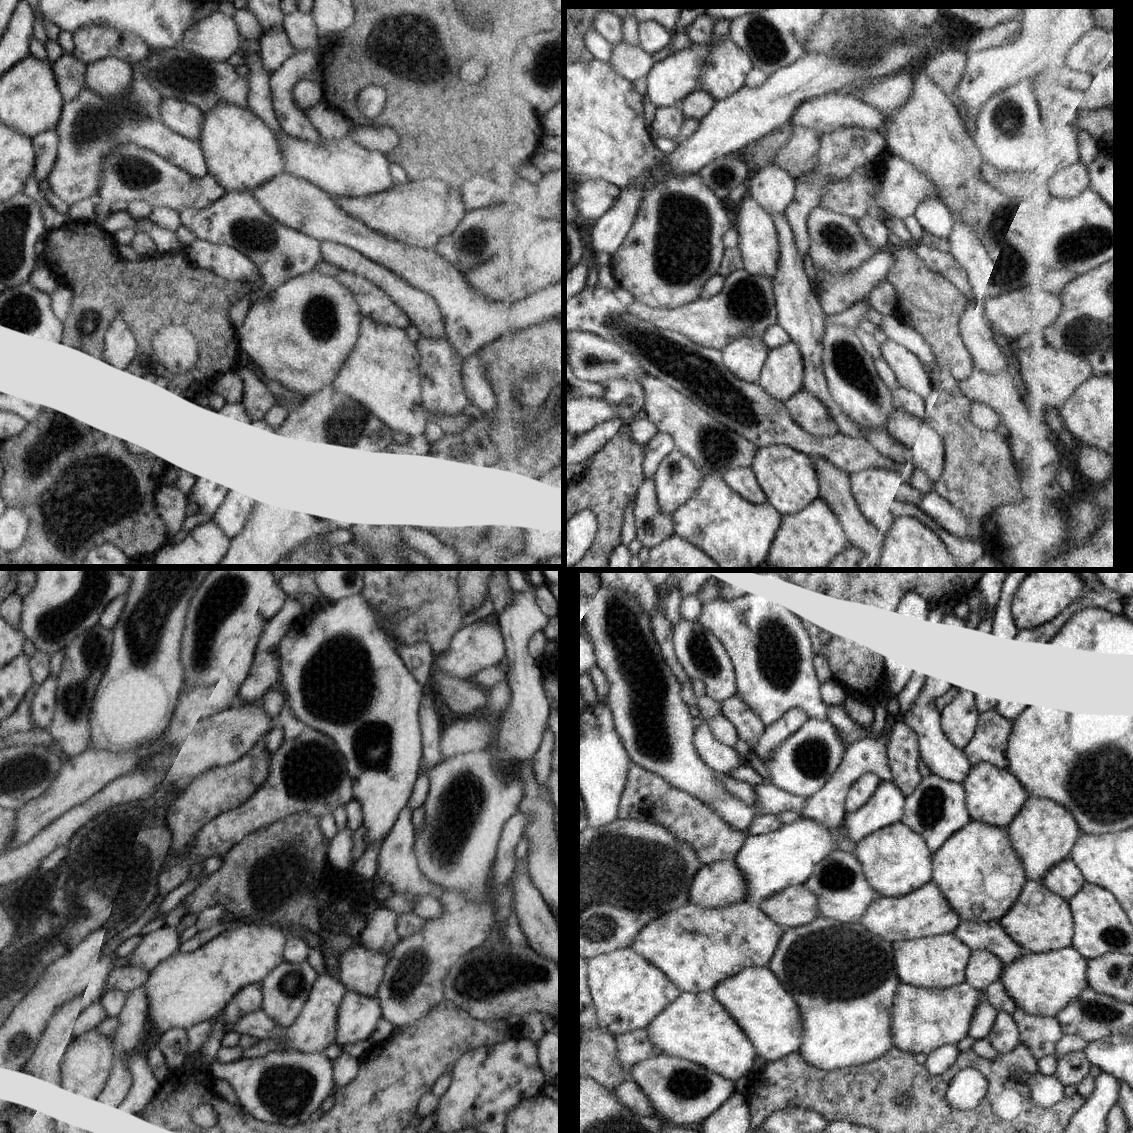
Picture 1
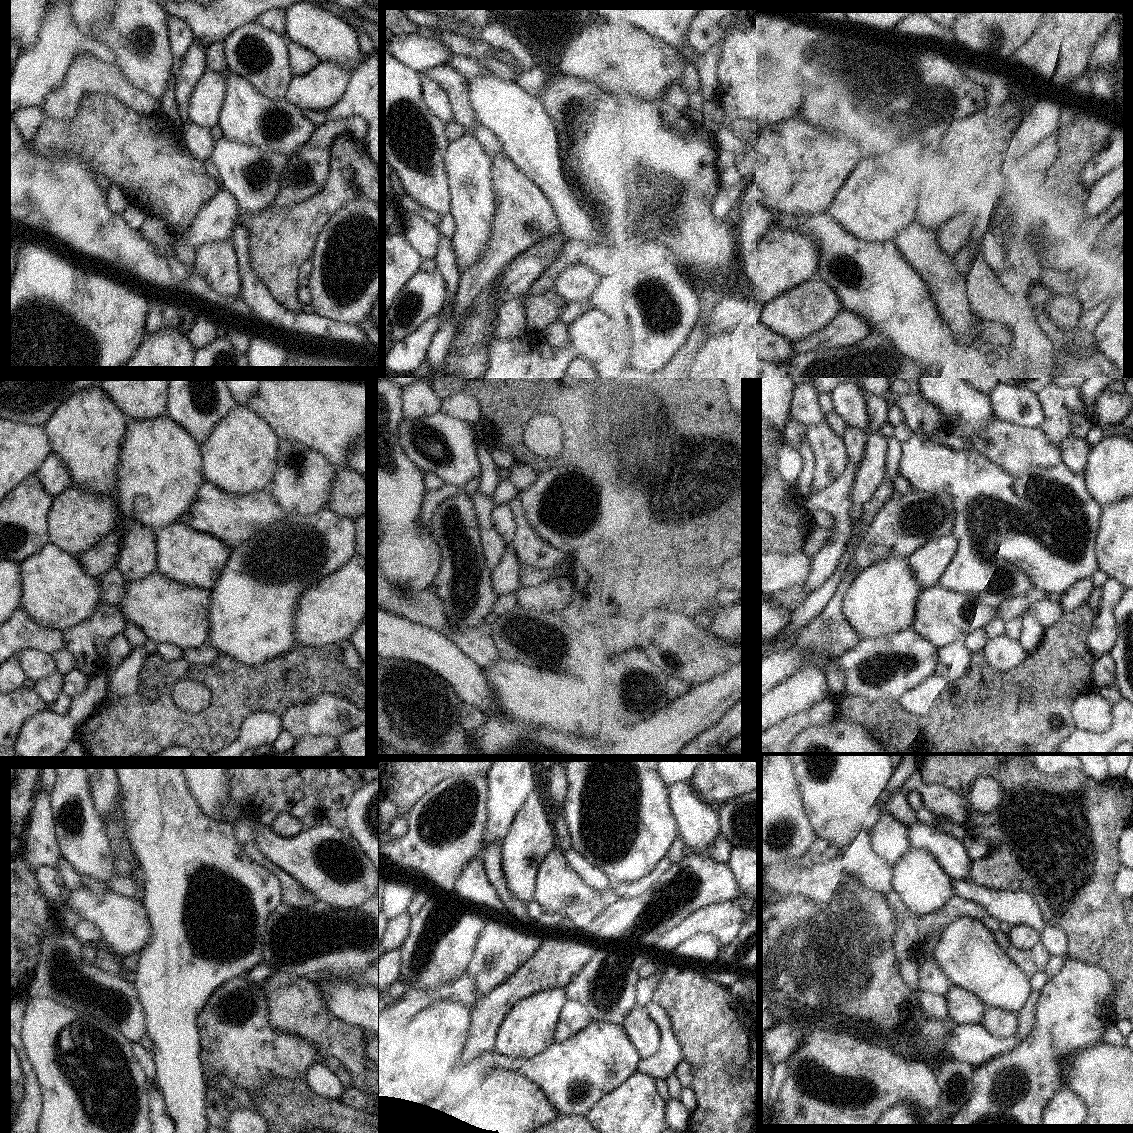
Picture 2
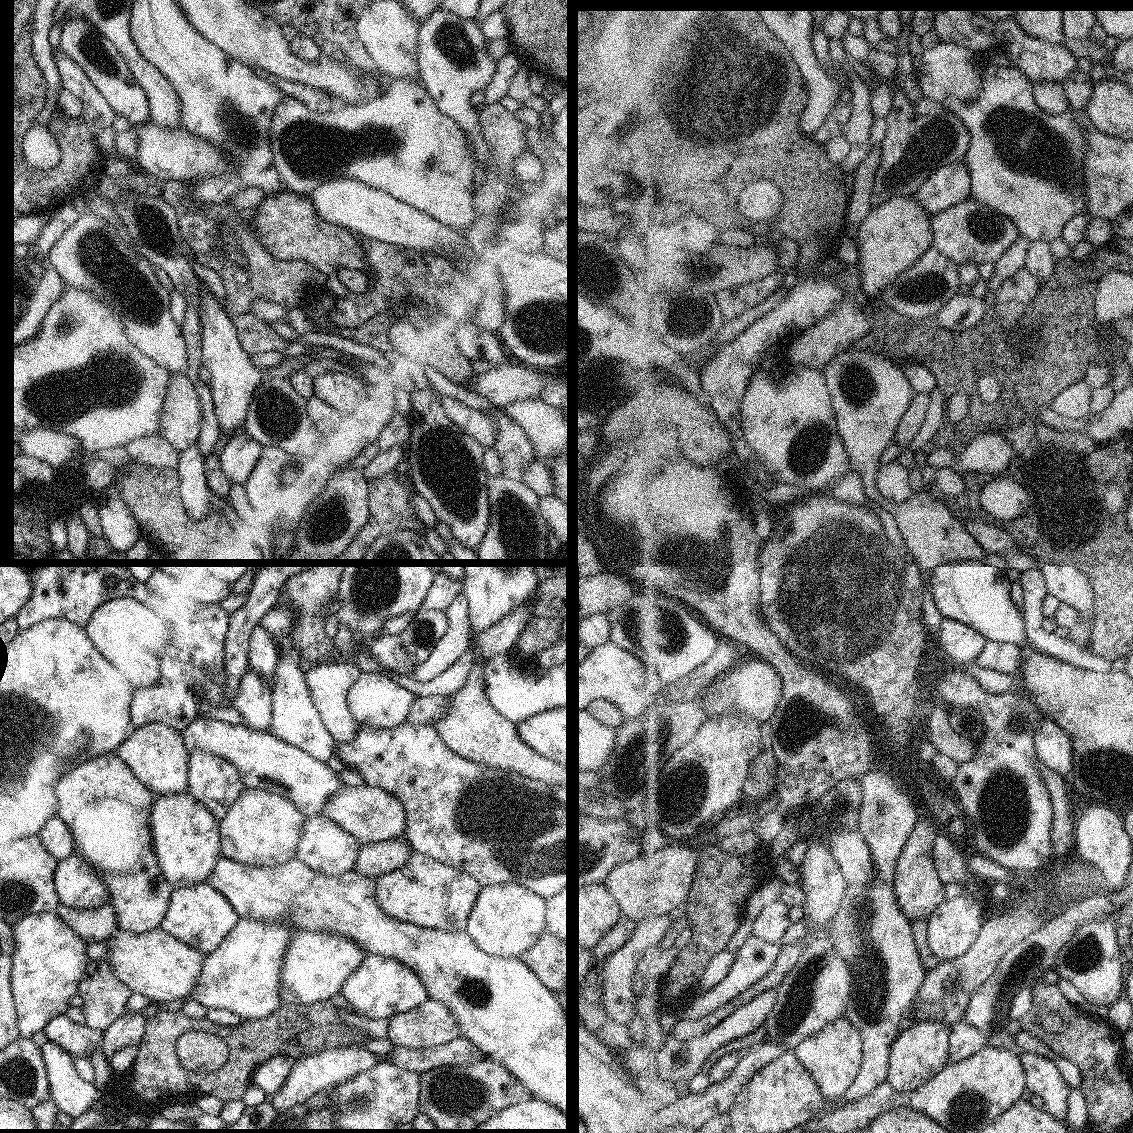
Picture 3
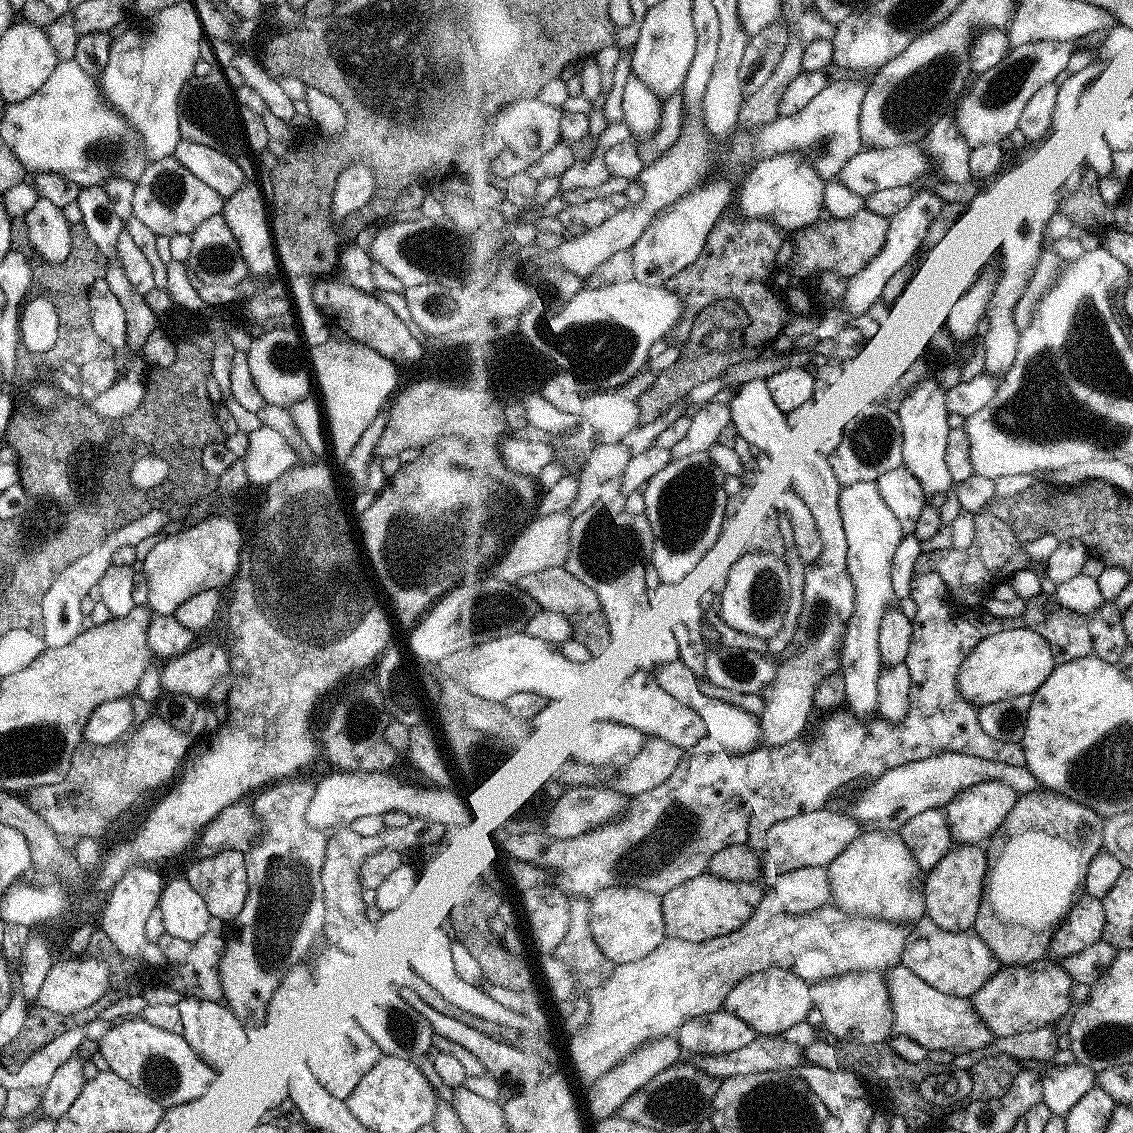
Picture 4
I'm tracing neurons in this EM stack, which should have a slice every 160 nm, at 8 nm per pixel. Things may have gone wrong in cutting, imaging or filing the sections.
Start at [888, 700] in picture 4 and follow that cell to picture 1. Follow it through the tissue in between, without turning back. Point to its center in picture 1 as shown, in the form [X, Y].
[885, 807]

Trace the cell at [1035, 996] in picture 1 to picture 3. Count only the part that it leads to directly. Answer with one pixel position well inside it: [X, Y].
[49, 959]

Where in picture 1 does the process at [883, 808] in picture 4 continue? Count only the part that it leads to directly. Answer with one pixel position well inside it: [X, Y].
[784, 858]

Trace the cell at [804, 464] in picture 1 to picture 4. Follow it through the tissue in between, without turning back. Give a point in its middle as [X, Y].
[213, 1037]

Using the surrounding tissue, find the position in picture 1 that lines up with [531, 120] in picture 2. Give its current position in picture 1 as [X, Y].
[28, 1004]

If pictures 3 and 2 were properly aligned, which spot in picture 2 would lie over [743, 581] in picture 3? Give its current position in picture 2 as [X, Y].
[717, 242]

